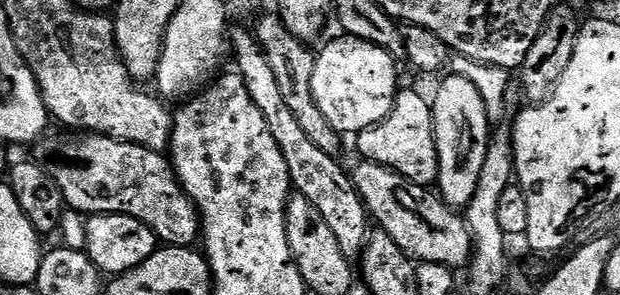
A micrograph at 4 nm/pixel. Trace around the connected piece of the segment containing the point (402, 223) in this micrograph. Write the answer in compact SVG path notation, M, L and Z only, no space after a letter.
M362 159L357 163L359 165L355 167L354 173L352 169L354 192L361 197L373 224L375 221L377 228L391 237L393 248L418 263L440 263L455 271L469 266L474 248L470 229L465 220L437 192L427 186L412 183L386 166L377 165L375 161Z

